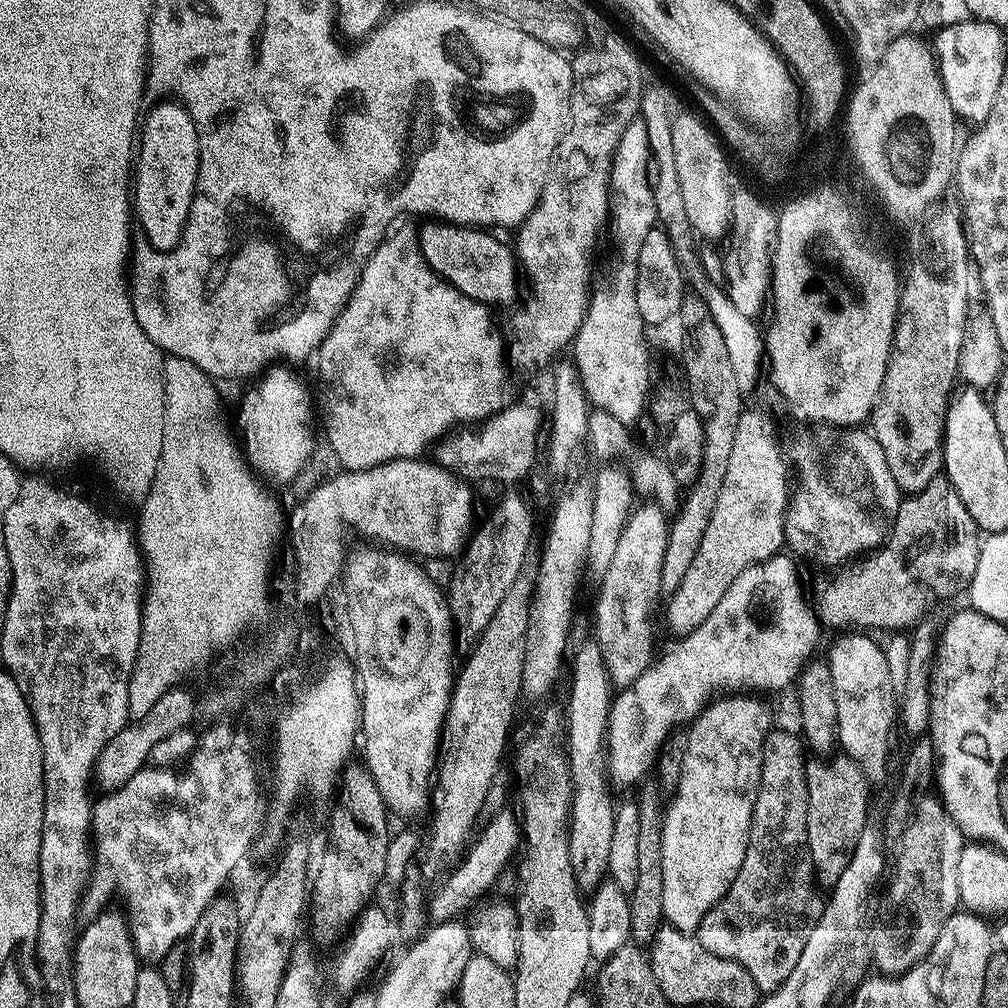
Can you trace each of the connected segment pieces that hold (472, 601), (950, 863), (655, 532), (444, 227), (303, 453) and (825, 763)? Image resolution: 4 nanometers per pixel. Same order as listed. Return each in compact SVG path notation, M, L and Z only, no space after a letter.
M512 494L512 504L504 508L504 516L489 515L486 520L488 525L476 537L471 537L472 542L467 543L459 557L460 565L446 587L446 603L452 612L457 645L475 645L487 631L505 598L517 587L516 579L524 568L528 542L532 538L532 512L528 509L529 501L525 500L520 494Z
M929 794L916 803L912 820L902 834L902 842L895 849L896 869L892 872L892 885L888 888L888 901L884 904L884 925L872 936L872 956L881 973L886 976L898 976L908 972L918 962L930 954L942 926L949 918L957 915L961 907L958 894L958 861L966 843L964 831L954 822L939 795Z
M644 502L644 505L633 507L631 516L625 522L625 529L618 541L614 558L611 559L610 570L604 579L599 581L600 593L596 596L596 626L598 632L594 636L595 643L600 645L600 653L604 655L604 665L608 667L608 677L617 689L631 688L643 672L647 672L652 656L652 607L656 599L662 596L660 578L662 576L662 554L666 554L666 538L668 537L669 517L665 509L656 502Z
M424 224L418 228L420 253L432 271L451 288L456 288L480 304L508 304L516 296L518 262L511 247L499 240L499 235L475 226L463 224Z
M269 367L240 400L243 459L257 477L273 480L276 484L290 483L307 466L316 448L316 436L312 433L313 393L311 396L303 378L288 368L291 367Z
M836 755L831 758L818 758L822 760L809 759L804 765L806 798L808 799L806 834L815 875L819 883L825 886L836 884L838 878L842 878L842 870L846 870L854 854L854 846L858 846L858 838L862 834L864 825L870 820L868 777L848 756Z

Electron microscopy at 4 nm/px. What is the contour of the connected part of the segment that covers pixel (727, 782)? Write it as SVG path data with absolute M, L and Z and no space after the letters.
M724 694L719 698L713 699L695 720L691 721L687 729L688 741L686 742L686 758L682 758L682 774L676 783L675 792L671 793L670 799L666 804L664 813L664 833L662 834L662 910L664 911L664 920L671 927L676 928L685 934L695 933L700 927L702 918L715 906L720 899L727 894L738 870L742 866L742 858L746 858L746 846L750 838L752 829L752 811L756 795L760 789L760 775L762 774L762 758L764 757L764 743L768 740L768 733L773 731L772 712L763 704L760 699L752 694Z

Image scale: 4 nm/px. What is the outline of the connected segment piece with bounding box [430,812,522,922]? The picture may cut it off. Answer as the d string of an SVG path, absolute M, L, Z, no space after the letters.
M500 812L488 825L471 841L470 847L463 853L459 864L448 881L436 892L436 897L430 900L430 916L436 922L455 921L463 917L488 891L496 884L496 879L504 872L508 863L513 863L518 849L522 844L522 830L518 820L506 812Z

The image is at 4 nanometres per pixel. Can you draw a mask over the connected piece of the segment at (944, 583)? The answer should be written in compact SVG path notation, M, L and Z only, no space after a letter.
M946 478L932 480L930 486L926 486L921 492L917 492L909 495L907 498L901 499L900 509L894 518L892 528L888 532L888 537L886 537L884 543L881 544L879 548L875 549L871 554L865 555L863 558L856 558L851 562L845 563L839 570L833 571L836 573L834 573L829 580L820 580L817 582L816 600L814 596L814 612L825 629L840 628L836 630L872 630L868 628L881 628L881 630L884 631L884 634L891 633L893 630L911 629L935 609L932 607L934 607L939 600L948 600L951 596L958 595L959 592L961 595L961 593L967 589L968 585L972 582L974 570L978 566L978 554L980 553L981 543L982 533L980 529L977 528L974 518L970 518L970 510L966 510L966 506L962 506L962 498L958 498L954 486Z

